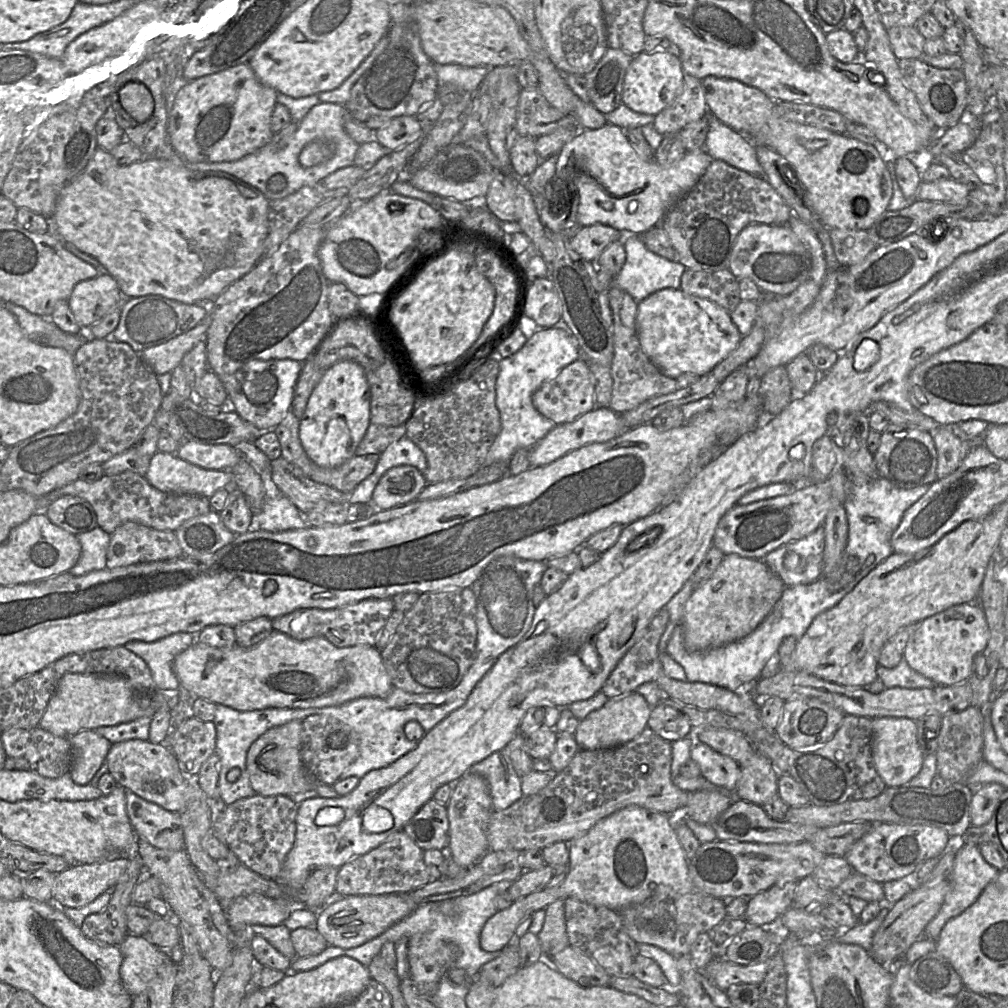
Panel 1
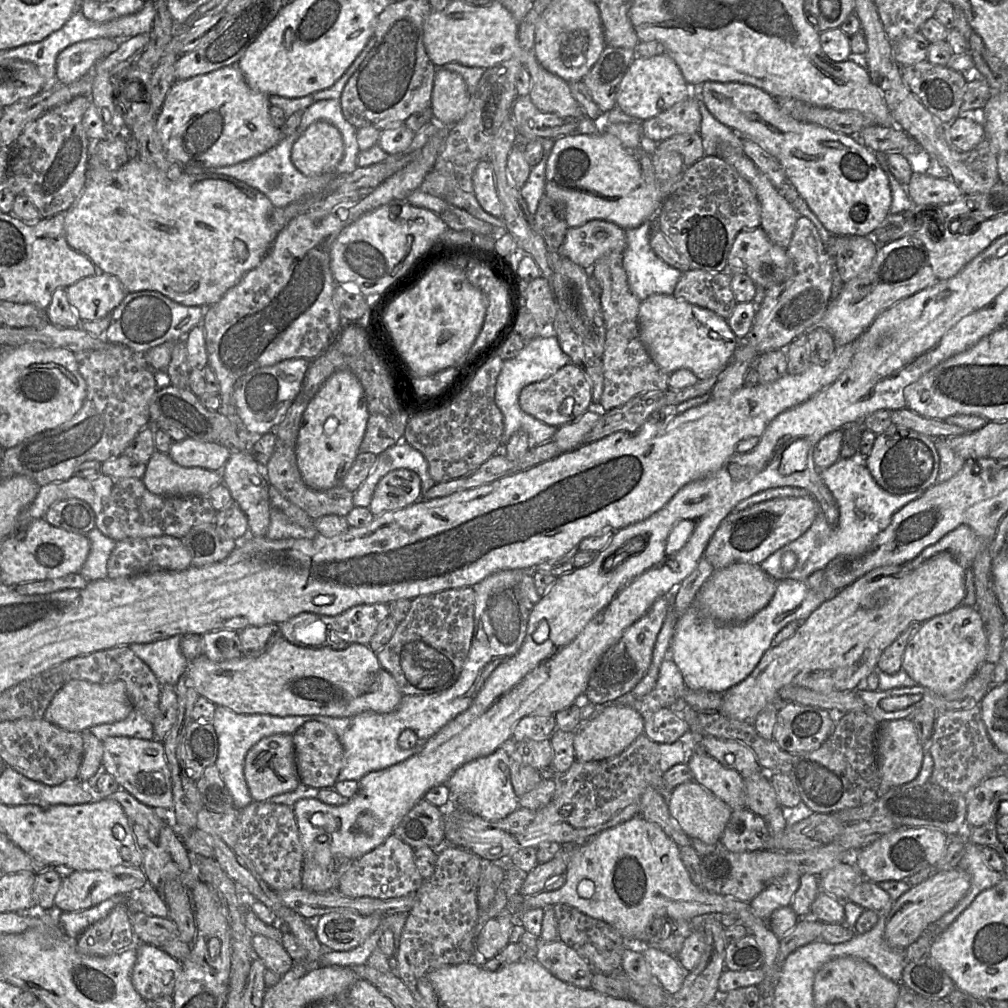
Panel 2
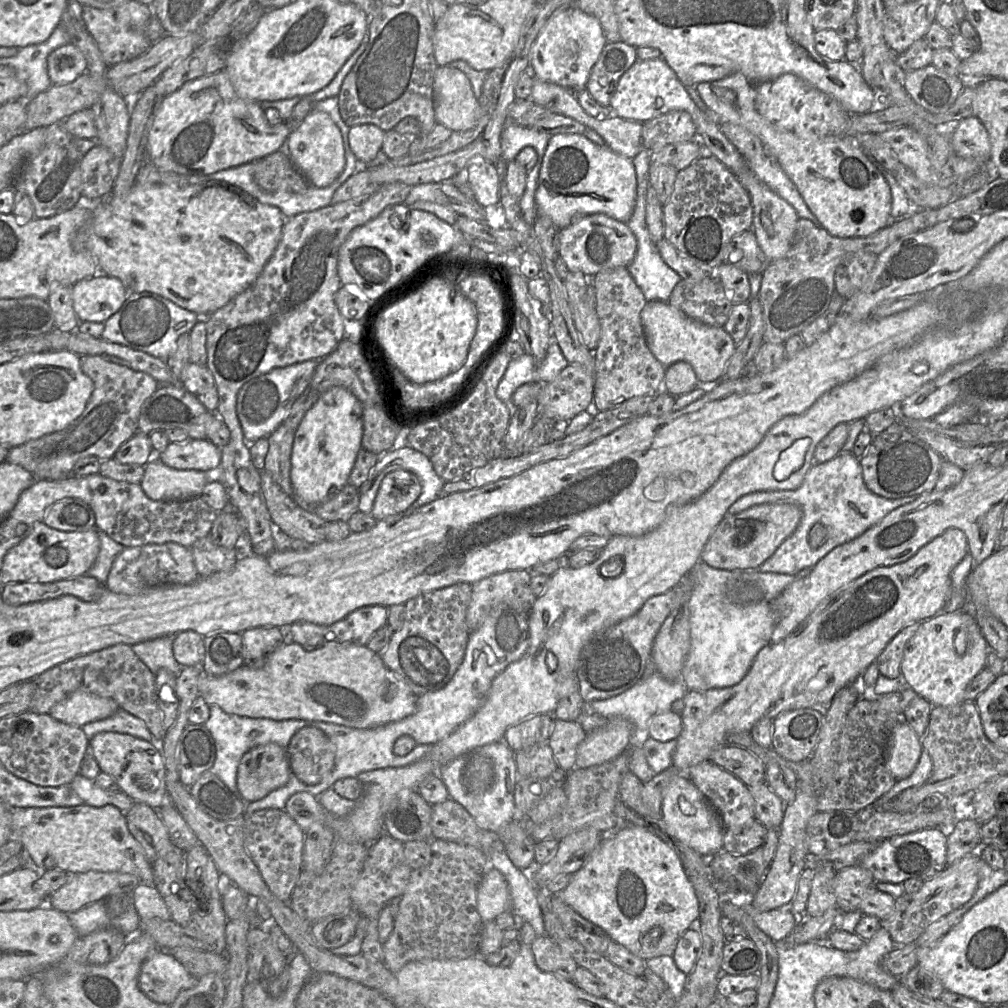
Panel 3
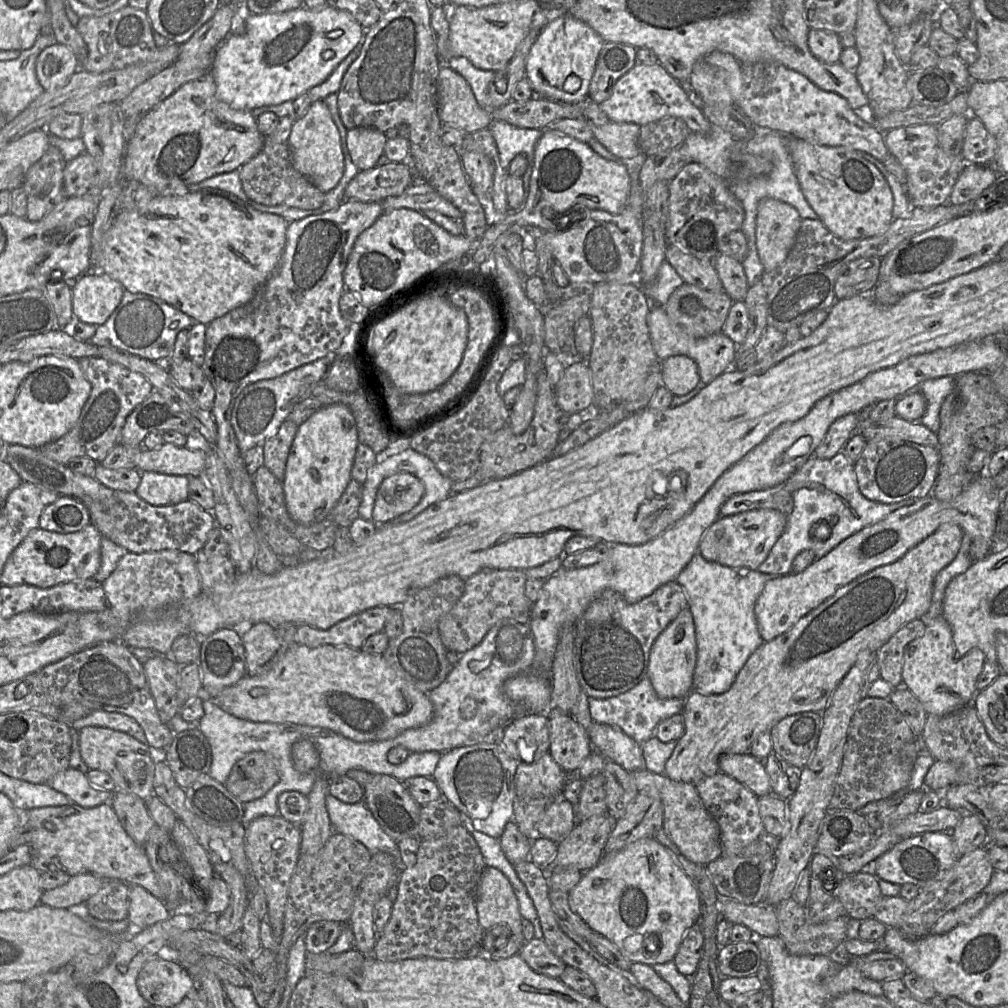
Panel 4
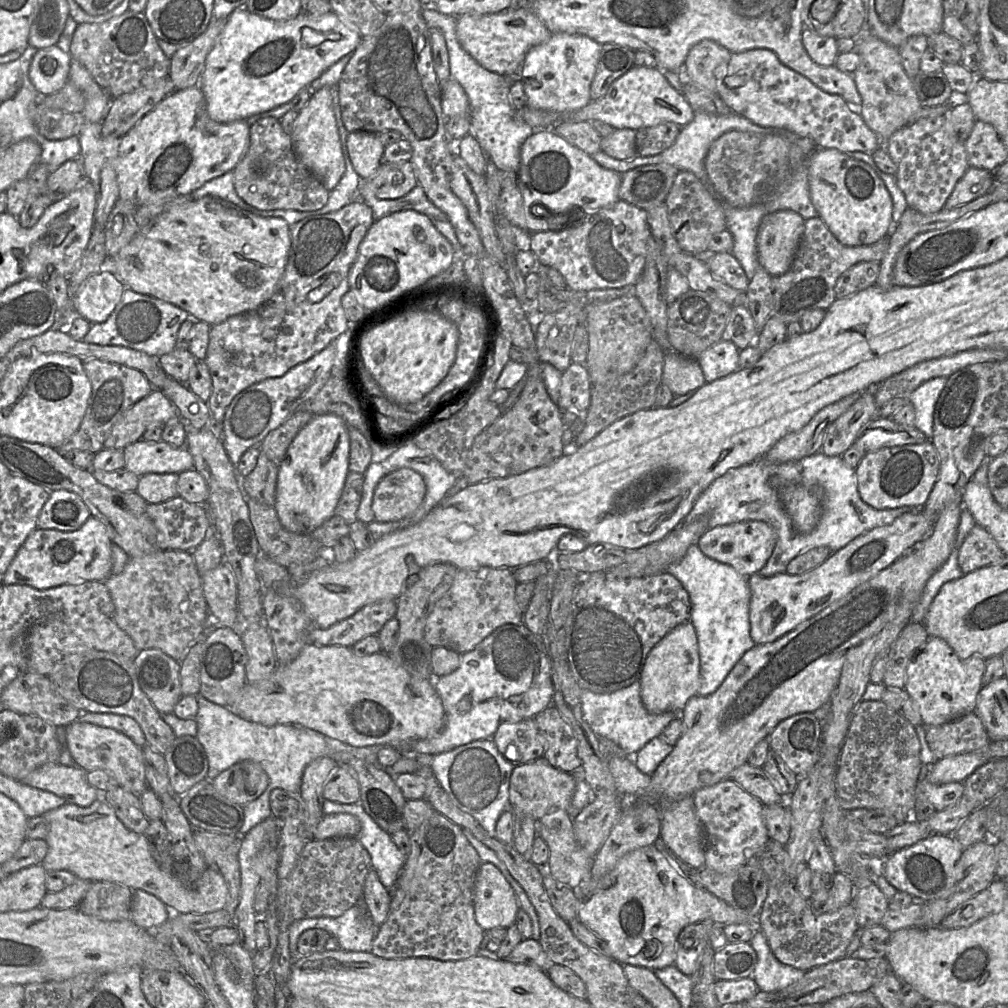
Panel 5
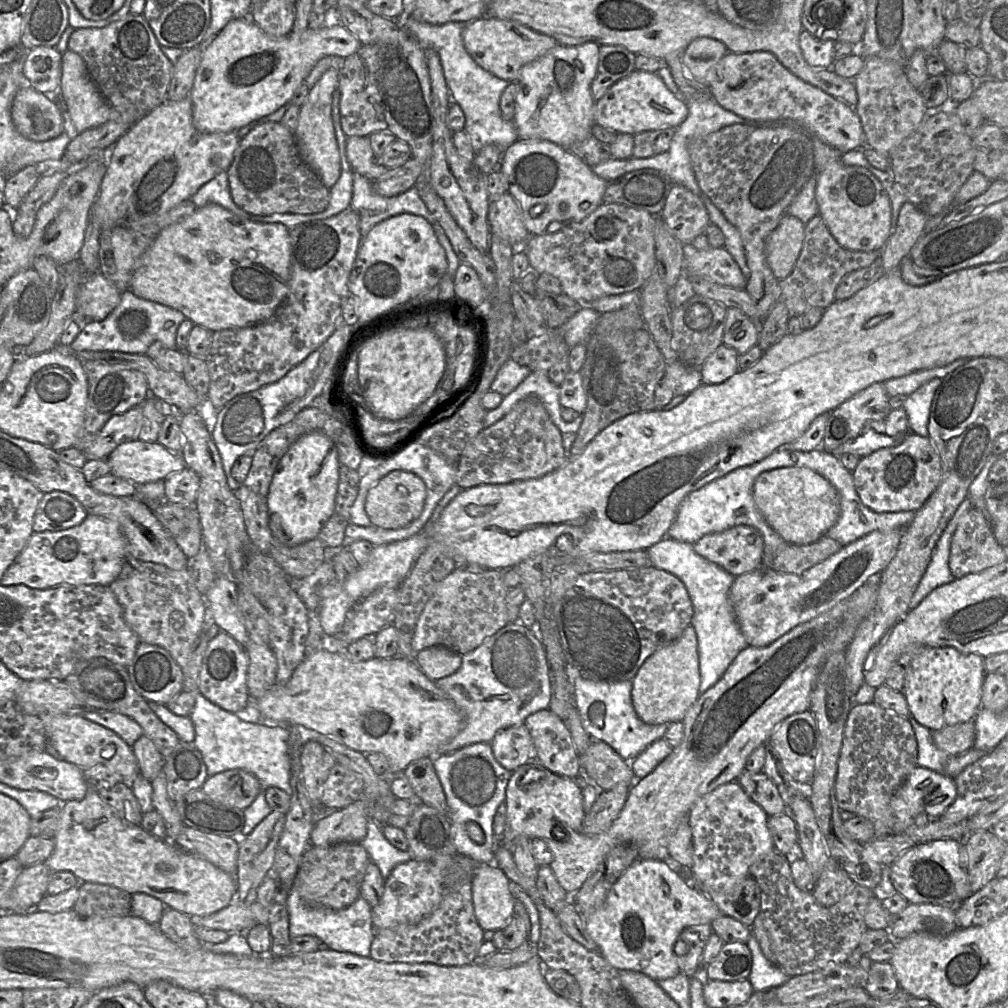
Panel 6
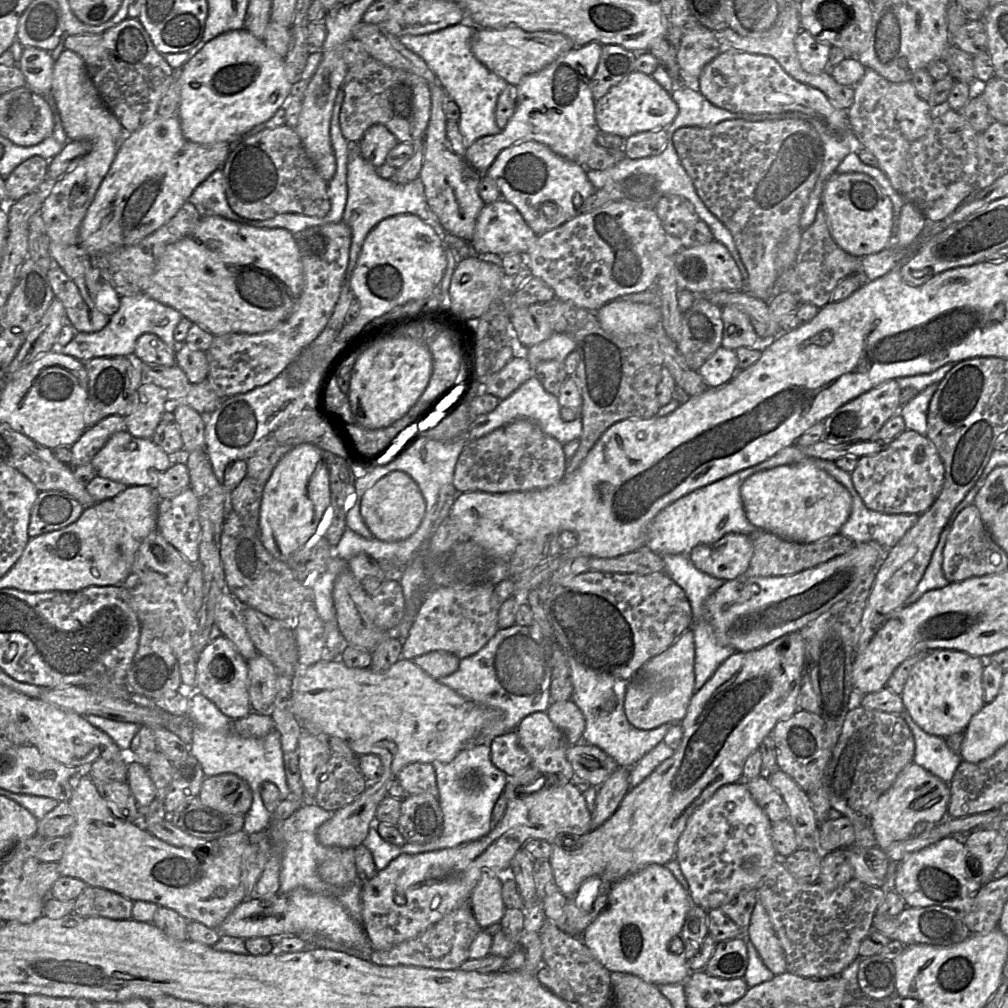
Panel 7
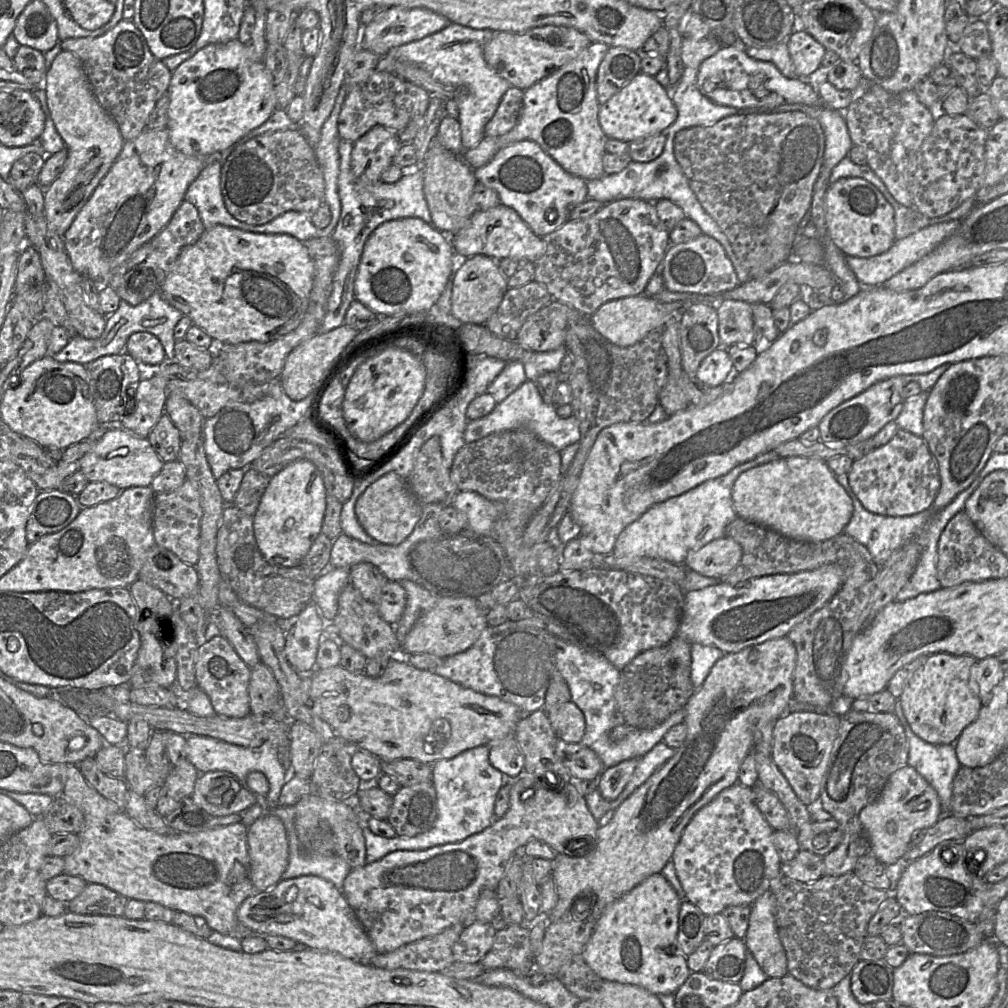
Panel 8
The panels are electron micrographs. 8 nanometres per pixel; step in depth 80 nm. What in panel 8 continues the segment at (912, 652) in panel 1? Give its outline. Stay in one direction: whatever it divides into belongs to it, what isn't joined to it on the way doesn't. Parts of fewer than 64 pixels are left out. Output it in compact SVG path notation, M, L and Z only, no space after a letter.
M933 653L908 677L898 699L918 737L931 744L955 745L961 732L977 718L983 705L969 687L970 670L977 661L969 655Z

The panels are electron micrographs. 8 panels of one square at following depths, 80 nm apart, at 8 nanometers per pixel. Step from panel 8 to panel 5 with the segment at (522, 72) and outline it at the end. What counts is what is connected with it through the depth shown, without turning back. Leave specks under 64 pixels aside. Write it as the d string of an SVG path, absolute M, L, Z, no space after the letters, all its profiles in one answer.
M527 6L493 14L467 13L457 17L456 34L462 48L482 67L503 76L516 76L527 52L551 37L541 19Z

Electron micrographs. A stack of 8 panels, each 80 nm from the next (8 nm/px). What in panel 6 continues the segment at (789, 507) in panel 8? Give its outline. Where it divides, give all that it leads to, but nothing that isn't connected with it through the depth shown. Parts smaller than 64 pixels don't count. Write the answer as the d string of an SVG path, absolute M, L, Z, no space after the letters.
M785 467L761 473L754 481L753 497L767 523L790 544L818 541L837 522L841 512L837 490L807 467Z

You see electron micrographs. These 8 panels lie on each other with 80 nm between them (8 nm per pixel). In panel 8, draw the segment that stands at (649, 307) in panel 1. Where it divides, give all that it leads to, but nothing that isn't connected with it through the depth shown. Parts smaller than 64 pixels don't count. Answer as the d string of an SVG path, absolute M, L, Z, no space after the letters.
M719 346L703 359L695 377L707 386L716 387L727 382L733 373L727 348Z

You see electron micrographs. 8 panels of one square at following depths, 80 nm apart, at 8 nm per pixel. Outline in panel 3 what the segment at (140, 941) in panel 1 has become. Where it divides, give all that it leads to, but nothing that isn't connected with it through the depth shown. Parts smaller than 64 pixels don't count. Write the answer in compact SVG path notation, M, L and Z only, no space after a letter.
M158 950L141 966L139 990L154 1003L172 1005L179 993L193 987L197 979L167 950Z

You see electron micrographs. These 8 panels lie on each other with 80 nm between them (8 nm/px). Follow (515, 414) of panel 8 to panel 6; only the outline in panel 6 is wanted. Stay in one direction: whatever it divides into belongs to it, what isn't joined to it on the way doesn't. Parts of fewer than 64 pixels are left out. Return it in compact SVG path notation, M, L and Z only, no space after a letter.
M541 371L530 372L510 394L503 398L497 408L487 411L483 422L484 427L489 427L499 421L516 403L528 397L536 397L541 401L550 419L562 434L578 432L582 424L582 414L572 422L566 422L562 419L559 386L555 385Z

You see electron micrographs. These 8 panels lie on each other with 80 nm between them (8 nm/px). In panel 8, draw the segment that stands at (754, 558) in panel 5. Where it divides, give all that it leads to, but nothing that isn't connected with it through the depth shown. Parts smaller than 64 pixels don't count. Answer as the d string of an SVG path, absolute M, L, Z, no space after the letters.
M723 536L689 553L683 565L702 576L722 579L736 568L741 558L741 546L732 538Z

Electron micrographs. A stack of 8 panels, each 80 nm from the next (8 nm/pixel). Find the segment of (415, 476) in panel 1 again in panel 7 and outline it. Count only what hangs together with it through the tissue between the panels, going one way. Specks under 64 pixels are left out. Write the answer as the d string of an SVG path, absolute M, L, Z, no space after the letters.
M392 471L364 493L360 503L361 517L373 537L396 542L412 535L425 513L425 500L417 483L402 471Z

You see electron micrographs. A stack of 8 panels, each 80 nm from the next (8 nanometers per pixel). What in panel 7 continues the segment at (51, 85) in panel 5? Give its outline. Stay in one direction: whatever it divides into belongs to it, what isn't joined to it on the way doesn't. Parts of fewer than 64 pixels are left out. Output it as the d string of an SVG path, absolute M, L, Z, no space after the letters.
M24 47L16 65L23 74L26 85L37 94L50 93L54 60L50 52Z

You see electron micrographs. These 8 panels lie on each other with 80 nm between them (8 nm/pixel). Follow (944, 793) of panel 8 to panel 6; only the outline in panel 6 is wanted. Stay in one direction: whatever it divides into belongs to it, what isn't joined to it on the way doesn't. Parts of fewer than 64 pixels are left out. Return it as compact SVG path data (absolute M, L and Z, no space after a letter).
M909 717L908 719L914 729L917 740L917 765L938 773L943 773L951 756L934 744L931 730L918 723L913 717Z

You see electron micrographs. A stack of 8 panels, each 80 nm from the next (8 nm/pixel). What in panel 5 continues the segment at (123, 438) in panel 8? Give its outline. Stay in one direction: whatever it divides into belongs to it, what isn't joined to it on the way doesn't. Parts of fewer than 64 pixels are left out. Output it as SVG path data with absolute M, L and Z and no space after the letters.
M138 440L123 450L124 469L143 476L148 473L179 474L194 467L186 447L174 447L164 441Z

